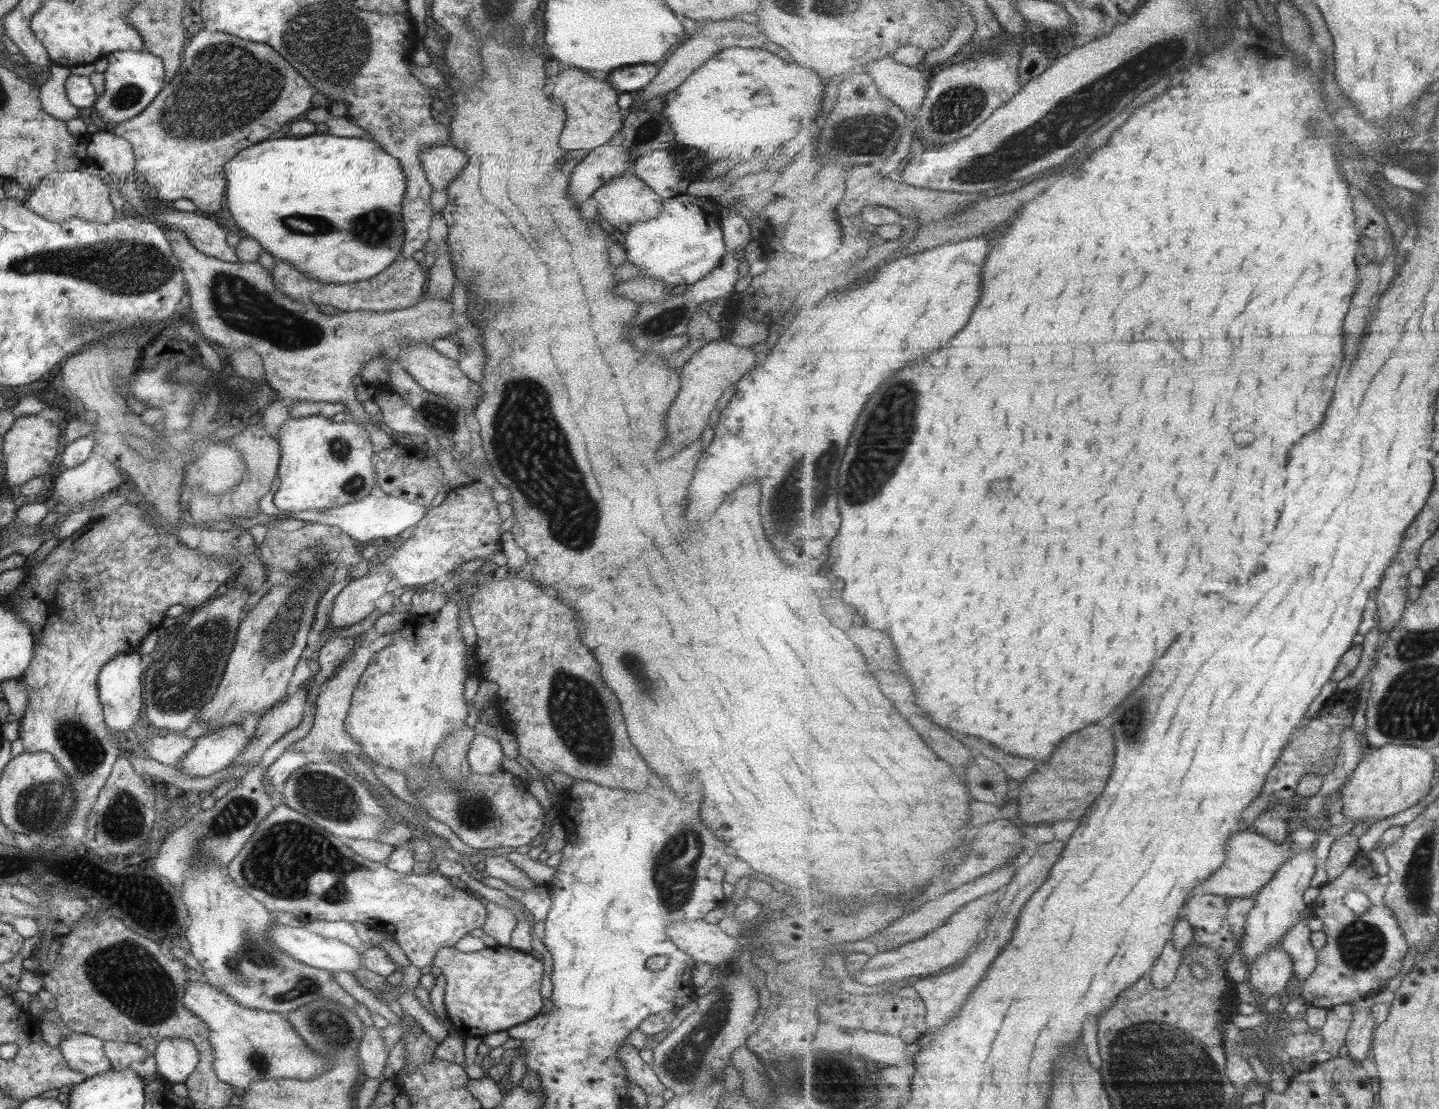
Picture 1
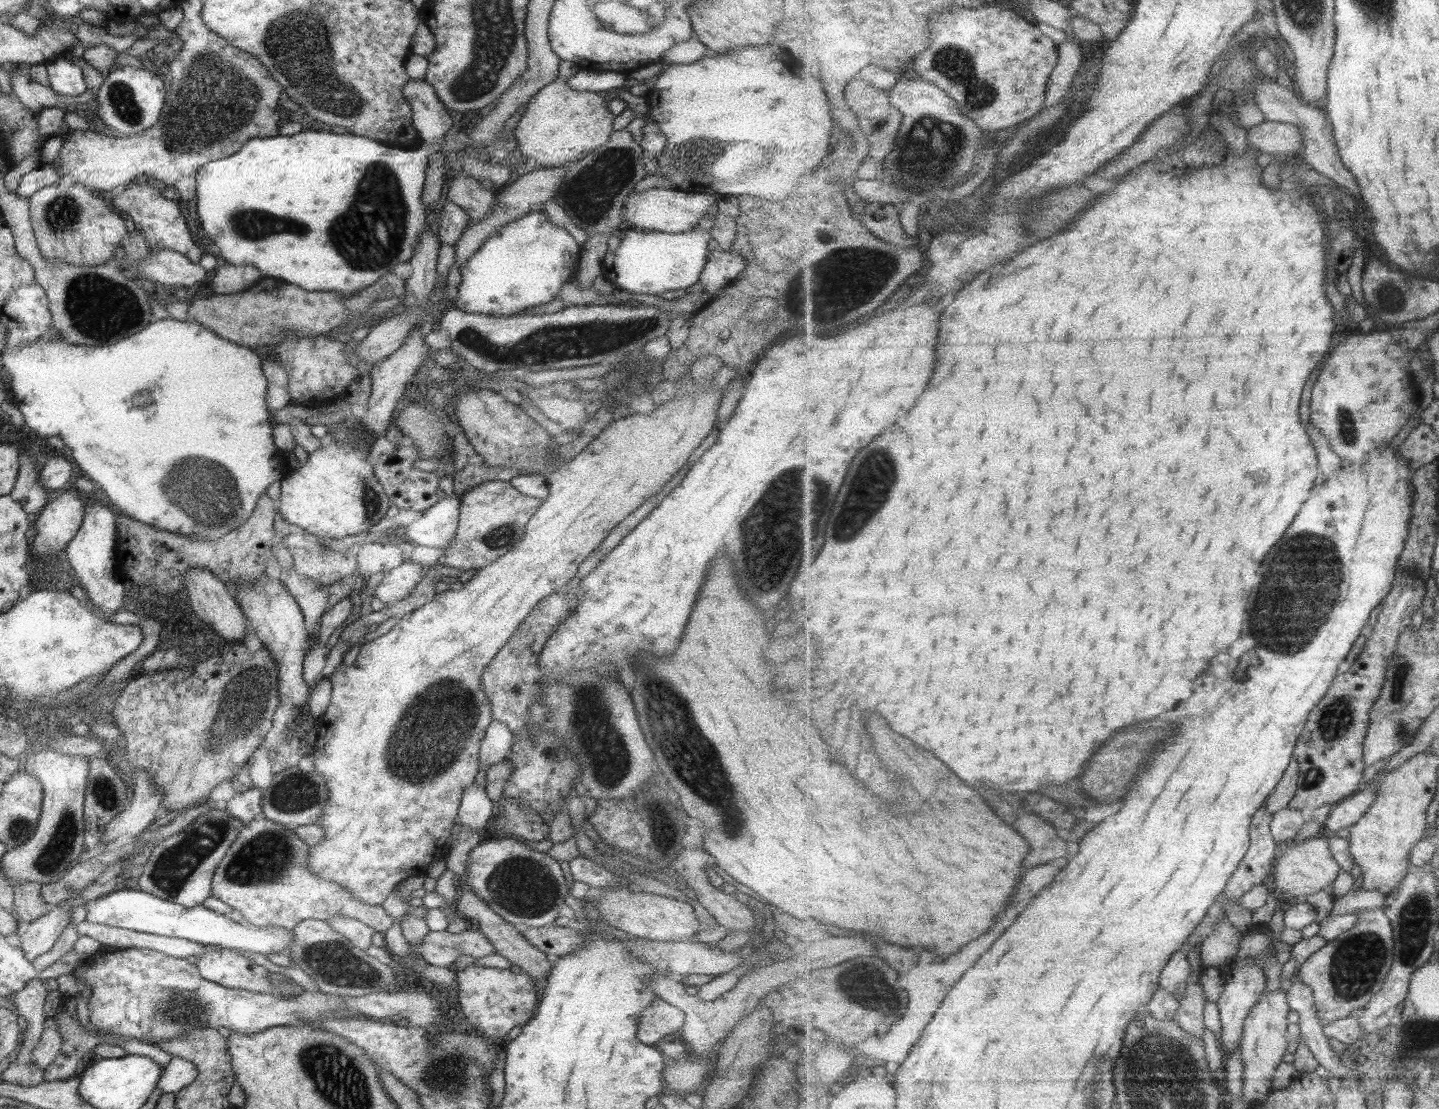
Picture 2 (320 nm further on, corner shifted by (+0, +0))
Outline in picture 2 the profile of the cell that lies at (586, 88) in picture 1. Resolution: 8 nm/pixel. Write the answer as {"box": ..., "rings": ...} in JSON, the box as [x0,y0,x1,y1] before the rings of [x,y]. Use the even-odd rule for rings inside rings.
{"box":[512,78,613,168],"rings":[[[557,78],[542,86],[528,100],[525,111],[512,131],[520,155],[532,160],[530,167],[555,168],[599,148],[612,133],[613,118],[613,114],[607,110],[605,95],[571,90],[565,86],[565,82],[561,82],[561,78]]]}

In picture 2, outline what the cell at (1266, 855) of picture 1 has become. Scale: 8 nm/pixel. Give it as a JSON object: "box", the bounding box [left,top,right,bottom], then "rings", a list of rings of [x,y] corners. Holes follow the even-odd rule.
{"box":[1271,836,1340,896],"rings":[[[1317,836],[1304,839],[1301,845],[1295,845],[1287,849],[1281,848],[1276,858],[1275,879],[1271,879],[1272,887],[1276,893],[1288,892],[1291,896],[1311,896],[1321,890],[1331,890],[1336,878],[1340,876],[1339,863],[1333,858],[1329,846],[1329,838]]]}

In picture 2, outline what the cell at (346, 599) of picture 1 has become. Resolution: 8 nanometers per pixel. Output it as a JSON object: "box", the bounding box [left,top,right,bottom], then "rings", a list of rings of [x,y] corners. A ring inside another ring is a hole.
{"box":[373,561,421,606],"rings":[[[404,561],[397,568],[384,574],[382,581],[373,590],[373,596],[387,606],[395,604],[395,601],[407,598],[421,578],[420,565]]]}

